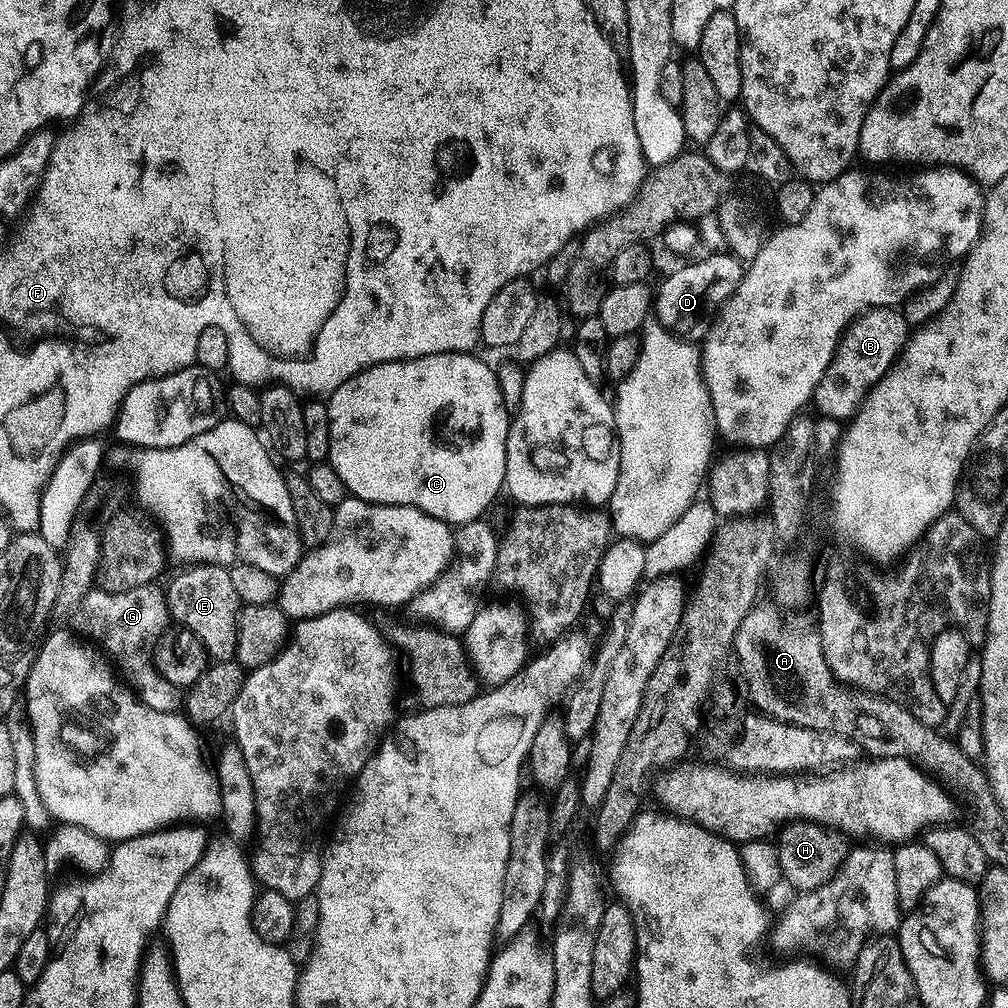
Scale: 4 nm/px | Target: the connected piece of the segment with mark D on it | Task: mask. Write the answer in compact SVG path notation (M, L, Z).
M721 250L704 254L697 264L688 264L677 272L672 272L654 292L654 316L657 316L659 327L678 340L689 342L703 341L708 327L716 318L720 307L728 301L730 294L744 277L745 265L727 251Z

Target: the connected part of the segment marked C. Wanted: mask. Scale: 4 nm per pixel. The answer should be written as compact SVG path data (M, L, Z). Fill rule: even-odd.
M443 352L426 354L413 360L391 360L385 364L375 364L354 374L338 390L334 390L326 400L330 414L330 454L327 463L338 470L338 478L348 487L351 495L371 504L405 504L414 506L436 520L442 520L449 526L459 526L471 520L481 519L484 511L496 500L496 495L505 487L504 471L506 470L506 446L510 413L503 404L503 394L499 386L493 365L483 364L476 354L466 352Z

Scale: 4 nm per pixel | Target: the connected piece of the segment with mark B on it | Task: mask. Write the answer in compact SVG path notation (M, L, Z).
M896 306L867 308L848 325L836 344L836 353L828 369L822 378L818 378L818 386L812 391L811 407L816 407L821 417L839 422L851 420L868 391L892 368L910 335L909 317L900 311Z

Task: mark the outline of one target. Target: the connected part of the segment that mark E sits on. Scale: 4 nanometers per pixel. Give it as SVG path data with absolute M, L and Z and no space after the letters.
M194 564L185 567L166 584L168 614L185 632L193 632L204 643L213 661L236 659L236 622L242 607L223 564Z

